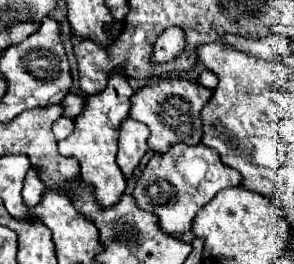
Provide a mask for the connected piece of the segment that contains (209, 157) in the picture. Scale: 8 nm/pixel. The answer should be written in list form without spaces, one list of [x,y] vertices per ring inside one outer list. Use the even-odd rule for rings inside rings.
[[[172,145],[168,153],[154,155],[146,165],[138,185],[134,189],[134,199],[140,209],[156,213],[160,217],[160,227],[170,235],[182,235],[192,229],[196,213],[222,189],[242,185],[242,175],[226,165],[222,165],[218,153],[206,145]]]

